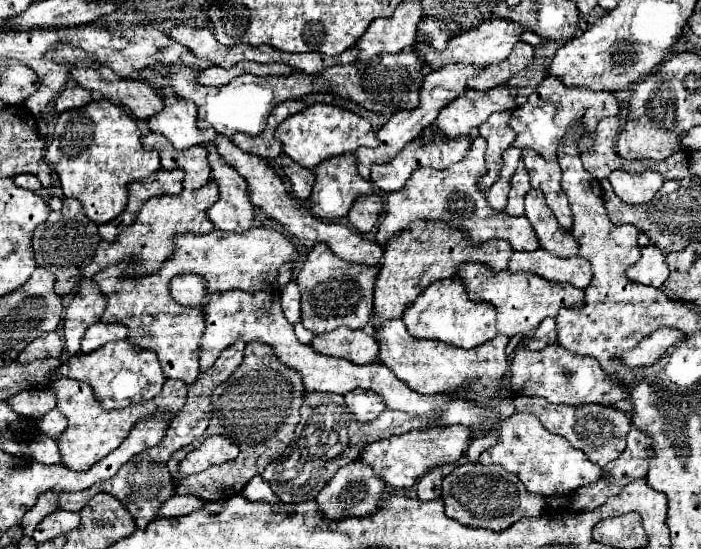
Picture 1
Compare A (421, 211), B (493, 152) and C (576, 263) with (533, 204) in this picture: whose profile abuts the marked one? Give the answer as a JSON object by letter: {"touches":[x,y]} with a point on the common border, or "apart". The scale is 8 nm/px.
{"A":{"touches":[533,229]},"B":"apart","C":{"touches":[556,255]}}

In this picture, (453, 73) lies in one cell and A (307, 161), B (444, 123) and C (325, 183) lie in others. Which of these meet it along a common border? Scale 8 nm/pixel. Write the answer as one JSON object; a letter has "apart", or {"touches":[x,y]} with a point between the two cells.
{"A":{"touches":[369,147]},"B":{"touches":[448,104]},"C":{"touches":[357,168]}}

